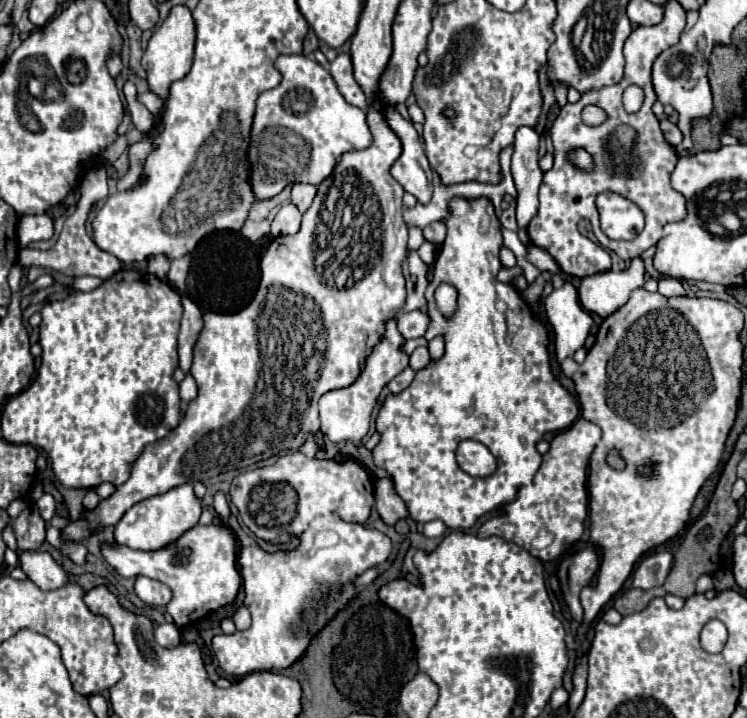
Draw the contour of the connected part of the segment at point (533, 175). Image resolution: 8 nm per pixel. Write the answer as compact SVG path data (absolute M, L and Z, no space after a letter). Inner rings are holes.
M519 127L515 133L515 151L511 159L511 173L517 187L517 225L525 229L537 213L537 191L541 185L541 169L537 165L539 133L533 127Z

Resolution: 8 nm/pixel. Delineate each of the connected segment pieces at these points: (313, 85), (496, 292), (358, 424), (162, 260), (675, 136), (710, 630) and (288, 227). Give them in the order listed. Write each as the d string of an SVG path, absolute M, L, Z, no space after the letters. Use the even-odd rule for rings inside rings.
M279 55L275 67L281 71L283 81L257 99L255 123L251 129L251 147L249 147L249 161L251 161L251 183L257 201L269 199L277 195L285 185L293 185L297 181L321 185L335 169L337 161L343 153L367 149L373 143L373 135L369 131L365 111L347 103L339 93L331 73L321 67L309 55Z
M455 197L449 201L447 211L447 239L443 241L443 247L437 255L433 281L425 291L431 315L431 325L425 333L425 339L431 341L435 335L441 335L445 339L445 355L421 369L415 375L415 381L403 393L387 395L377 417L381 443L373 449L373 459L379 467L391 473L395 489L408 505L412 520L424 524L433 519L441 519L449 529L469 529L485 513L491 513L503 503L515 499L517 489L531 481L531 475L539 469L541 463L541 455L537 453L535 443L547 431L555 433L567 429L577 419L579 405L575 403L575 397L567 393L551 373L547 329L535 319L535 315L531 315L529 305L525 305L515 287L497 281L497 273L501 269L499 251L503 247L503 239L501 223L491 201L485 197L471 201ZM481 227L487 227L487 233L483 233ZM441 283L449 283L457 289L457 309L451 317L445 317L439 311L433 297ZM465 439L481 441L493 453L497 459L497 471L493 475L471 477L459 469L455 461L455 449Z
M387 319L385 321L385 331L381 341L371 349L371 355L365 361L365 367L361 369L359 377L355 379L355 383L351 383L349 387L341 387L341 389L333 389L327 391L321 399L319 399L319 419L321 419L321 431L335 443L339 441L353 441L359 443L371 425L371 411L377 405L377 399L383 391L383 387L395 377L399 375L403 369L409 367L409 355L403 351L405 339L397 329L397 319Z
M155 255L149 259L149 265L147 265L147 271L159 279L165 279L167 277L167 271L169 271L169 259L165 255Z
M661 119L661 131L663 131L663 137L671 143L671 145L679 145L681 143L681 131L677 129L677 125L675 123L671 123L669 119Z
M705 625L701 631L701 645L709 653L719 653L727 641L727 631L719 625Z
M285 203L271 221L271 235L293 235L301 227L301 211L293 203Z

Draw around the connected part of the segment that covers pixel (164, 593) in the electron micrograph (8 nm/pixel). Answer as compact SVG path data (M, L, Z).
M137 577L135 581L135 593L141 601L155 607L165 607L171 601L171 589L163 585L161 581L149 579L149 577Z

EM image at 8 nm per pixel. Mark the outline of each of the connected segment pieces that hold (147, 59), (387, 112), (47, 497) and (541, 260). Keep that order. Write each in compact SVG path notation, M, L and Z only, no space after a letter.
M175 5L169 13L169 17L163 21L163 25L153 33L149 39L147 51L143 55L143 67L147 71L147 83L149 89L155 91L159 97L167 97L169 85L175 79L181 79L191 69L193 59L193 47L195 47L195 21L191 11L185 5Z
M383 107L381 113L385 119L397 119L397 137L401 139L403 147L399 159L391 165L391 175L405 191L413 193L421 203L427 203L433 193L433 183L431 183L431 167L419 141L419 133L415 131L411 121L405 121L401 117L397 109Z
M45 493L41 499L37 499L37 507L39 507L43 519L49 521L53 517L53 513L55 513L55 499L53 499L53 495Z
M529 245L527 247L527 259L539 269L539 271L551 271L551 273L557 273L559 271L559 265L555 263L555 259L551 259L551 255L547 255L547 251L535 247L535 245Z

